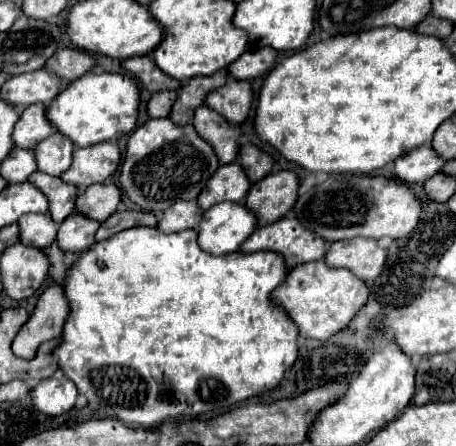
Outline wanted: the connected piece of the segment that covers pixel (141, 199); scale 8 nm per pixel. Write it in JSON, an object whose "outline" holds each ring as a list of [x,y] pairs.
{"outline":[[[149,119],[127,139],[127,151],[121,165],[121,191],[143,211],[163,213],[171,203],[193,201],[217,171],[219,161],[209,143],[205,143],[191,125],[173,125],[169,119]]]}

